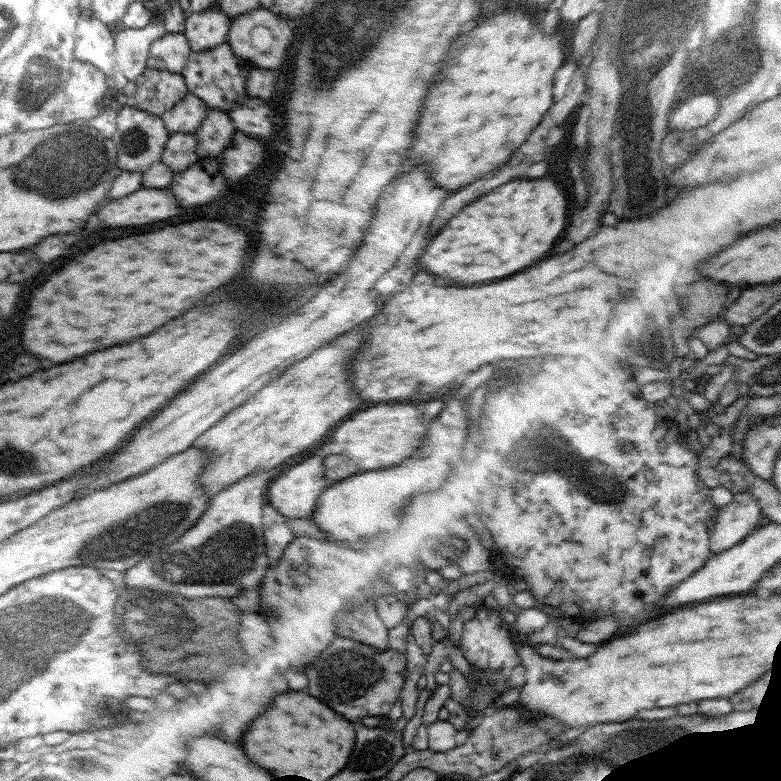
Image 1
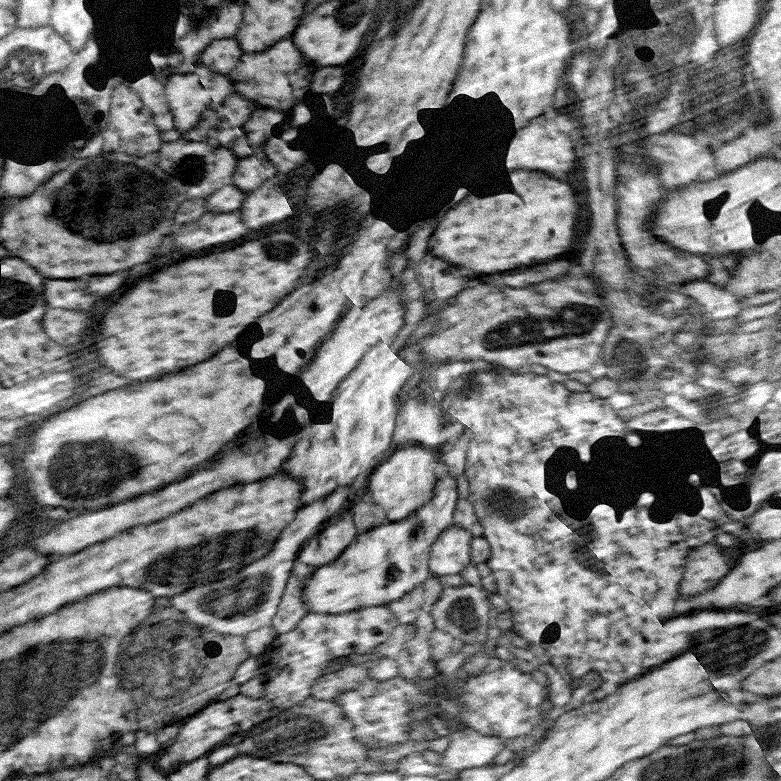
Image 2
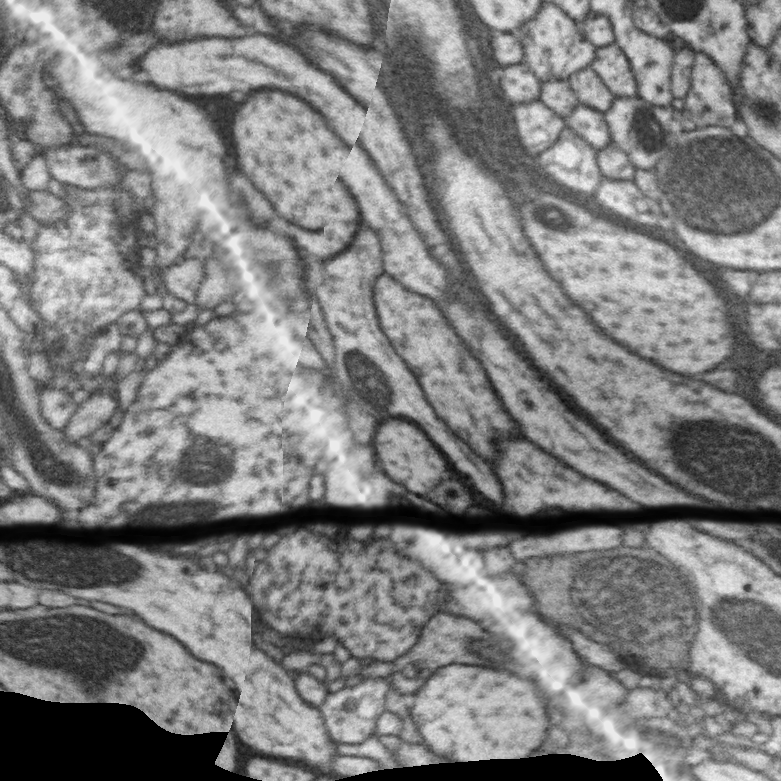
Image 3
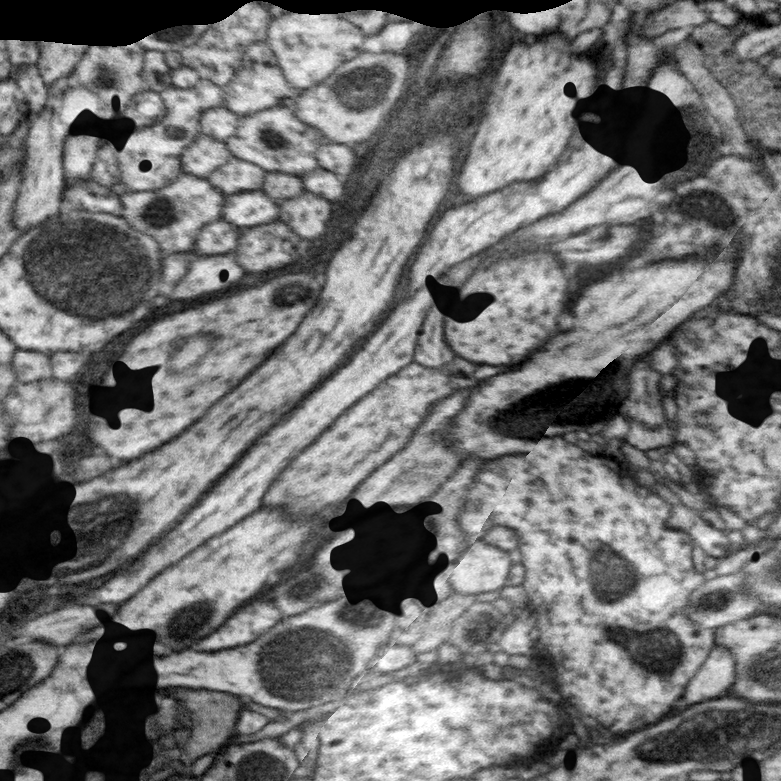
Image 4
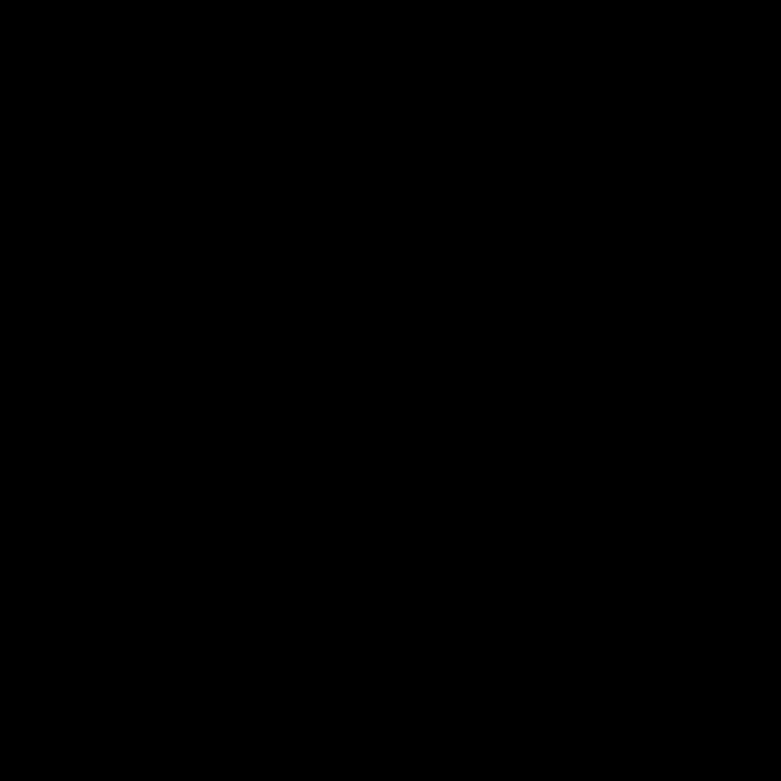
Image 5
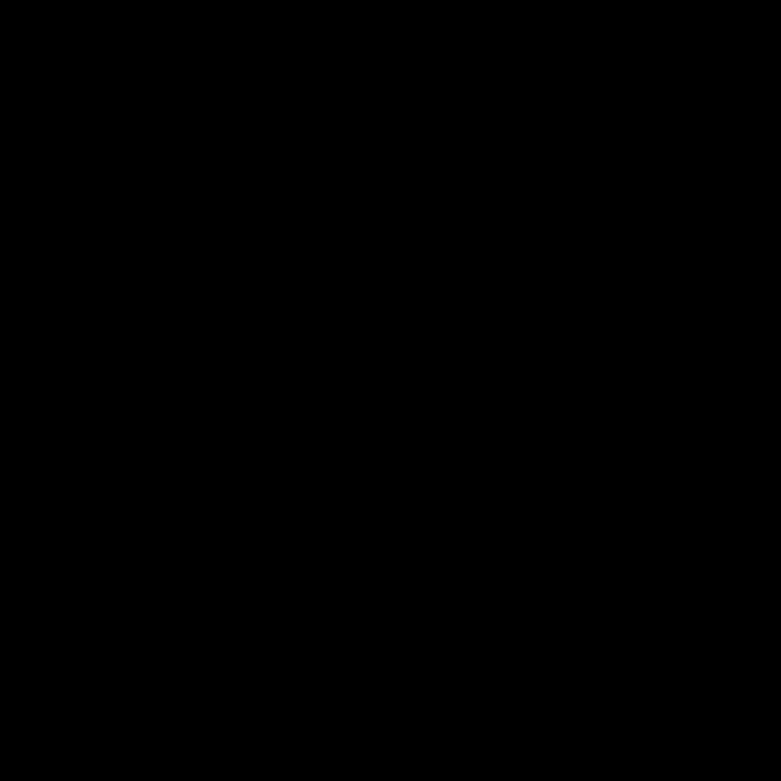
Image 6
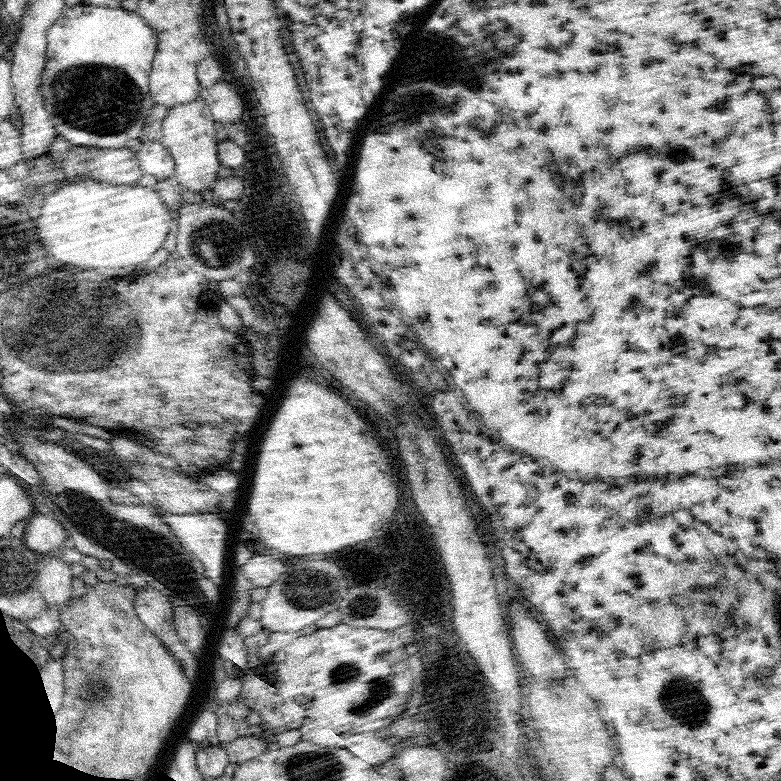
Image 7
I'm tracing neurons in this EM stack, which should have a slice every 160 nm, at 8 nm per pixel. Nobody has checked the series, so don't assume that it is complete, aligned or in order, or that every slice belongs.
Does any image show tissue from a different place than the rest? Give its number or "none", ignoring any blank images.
7

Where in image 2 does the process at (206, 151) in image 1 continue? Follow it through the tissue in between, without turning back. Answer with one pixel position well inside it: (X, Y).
(265, 122)

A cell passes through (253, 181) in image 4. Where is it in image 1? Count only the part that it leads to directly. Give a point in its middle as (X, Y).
(187, 117)

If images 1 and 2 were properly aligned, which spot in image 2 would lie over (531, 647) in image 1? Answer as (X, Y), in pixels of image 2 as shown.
(557, 701)

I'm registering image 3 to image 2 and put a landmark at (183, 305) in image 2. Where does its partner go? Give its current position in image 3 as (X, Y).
(668, 297)

